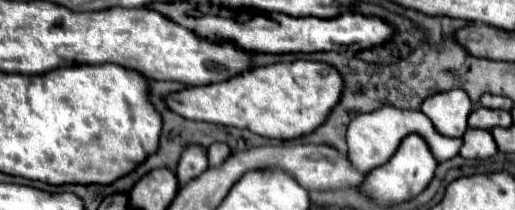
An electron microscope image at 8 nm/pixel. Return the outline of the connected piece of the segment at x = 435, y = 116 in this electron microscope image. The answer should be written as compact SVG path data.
M452 89L428 97L422 103L422 113L434 123L434 129L446 137L462 137L468 129L466 119L472 111L472 103L462 89Z

